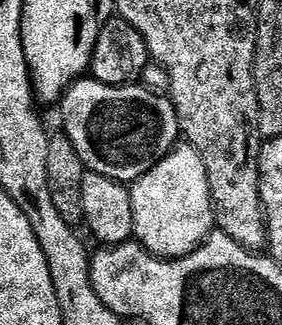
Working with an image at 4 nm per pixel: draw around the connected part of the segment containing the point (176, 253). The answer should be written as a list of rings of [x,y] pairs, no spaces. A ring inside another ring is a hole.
[[[179,143],[148,174],[129,185],[133,239],[163,260],[192,254],[215,231],[214,203],[200,154],[190,143]]]

